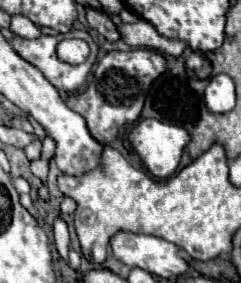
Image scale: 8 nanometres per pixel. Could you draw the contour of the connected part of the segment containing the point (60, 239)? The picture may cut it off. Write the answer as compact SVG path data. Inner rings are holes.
M58 218L54 222L54 244L56 244L56 250L60 254L60 258L64 262L68 262L68 248L70 248L70 238L68 238L68 226L62 218Z

